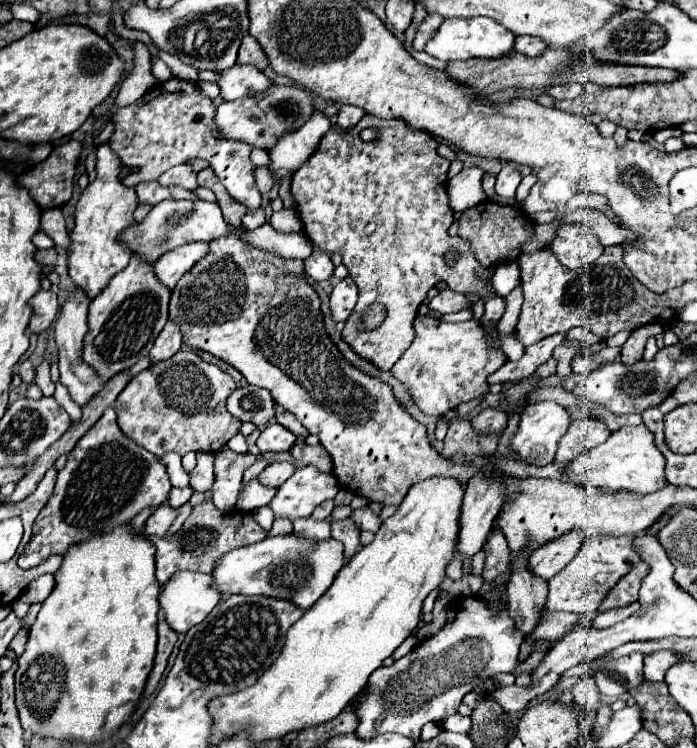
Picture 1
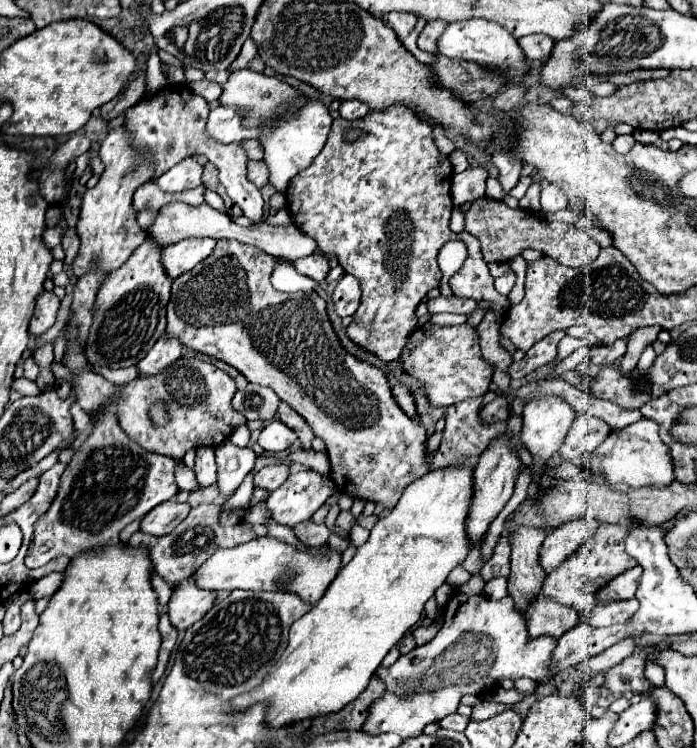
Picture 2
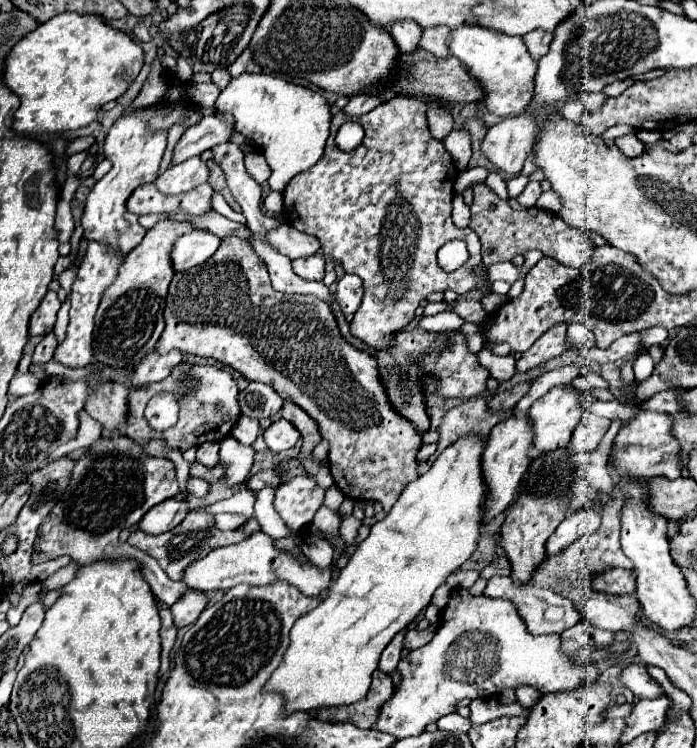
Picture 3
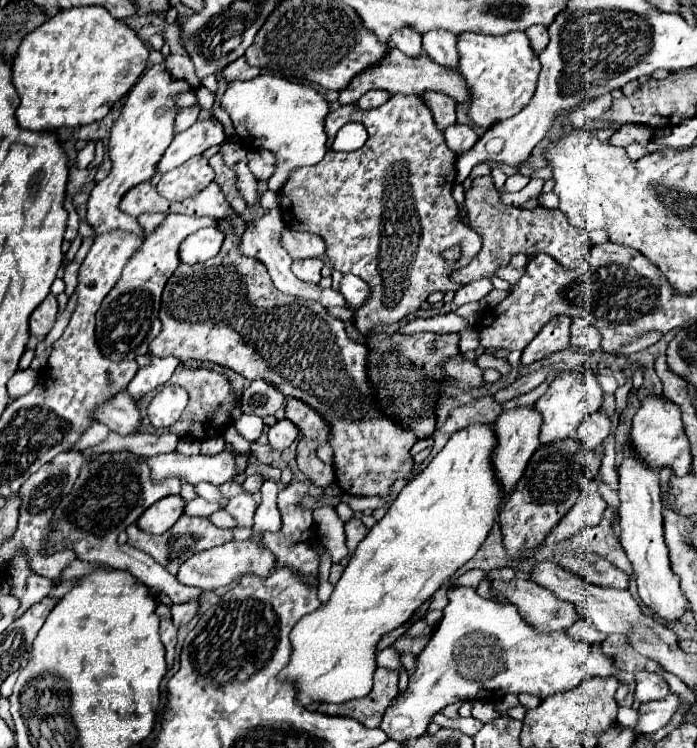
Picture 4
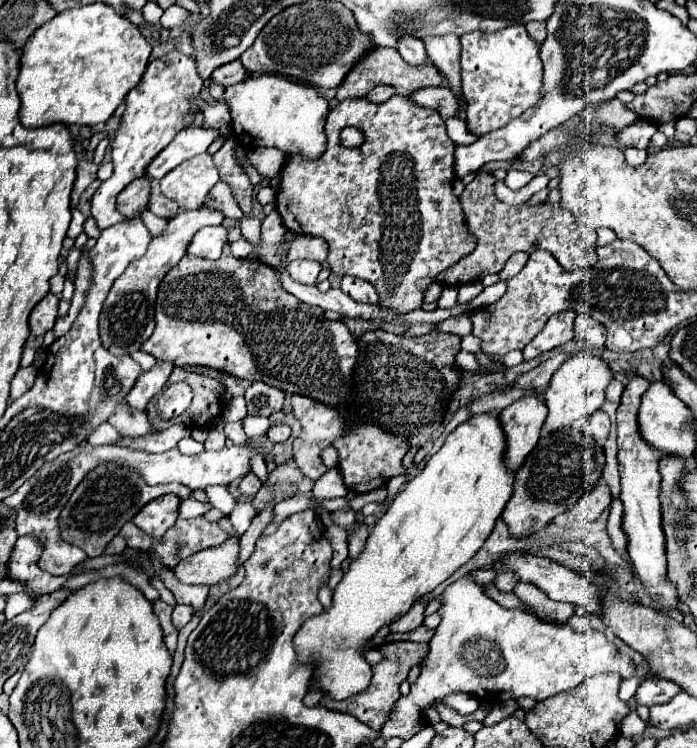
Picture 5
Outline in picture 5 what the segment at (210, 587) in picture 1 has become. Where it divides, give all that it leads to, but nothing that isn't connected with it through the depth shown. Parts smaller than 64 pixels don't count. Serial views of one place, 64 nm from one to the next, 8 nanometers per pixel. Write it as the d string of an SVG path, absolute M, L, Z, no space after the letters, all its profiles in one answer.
M182 604L182 606L176 606L174 612L172 612L172 622L174 622L174 626L176 626L176 628L186 626L186 624L190 622L192 614L194 614L194 608L192 608L192 606L184 606L184 604Z

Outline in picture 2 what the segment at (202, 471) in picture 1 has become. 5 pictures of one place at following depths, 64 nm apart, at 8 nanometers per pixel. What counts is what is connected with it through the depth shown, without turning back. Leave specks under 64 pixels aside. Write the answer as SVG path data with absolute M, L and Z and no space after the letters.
M196 450L196 466L194 466L196 482L200 488L212 486L216 482L216 462L214 462L214 450Z

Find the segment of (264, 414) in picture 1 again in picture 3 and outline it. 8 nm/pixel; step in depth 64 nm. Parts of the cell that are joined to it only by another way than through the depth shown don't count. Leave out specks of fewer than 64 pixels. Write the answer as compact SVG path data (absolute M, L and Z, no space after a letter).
M250 382L238 394L238 404L248 418L272 418L282 408L284 400L276 390L272 390L272 386Z

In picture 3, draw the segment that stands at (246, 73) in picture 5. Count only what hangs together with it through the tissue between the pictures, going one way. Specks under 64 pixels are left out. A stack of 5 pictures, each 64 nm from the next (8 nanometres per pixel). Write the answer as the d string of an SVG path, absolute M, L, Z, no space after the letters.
M248 46L248 48L236 58L236 62L228 68L228 72L230 72L232 76L238 76L238 74L242 74L242 72L262 72L262 68L260 68L258 62L254 62L252 48Z

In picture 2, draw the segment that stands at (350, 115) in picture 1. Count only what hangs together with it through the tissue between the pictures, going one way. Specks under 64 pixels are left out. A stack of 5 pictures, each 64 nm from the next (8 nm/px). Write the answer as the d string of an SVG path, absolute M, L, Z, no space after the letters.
M346 100L346 102L342 102L338 112L340 112L340 118L344 118L344 120L358 120L358 118L366 116L368 106L358 100Z

